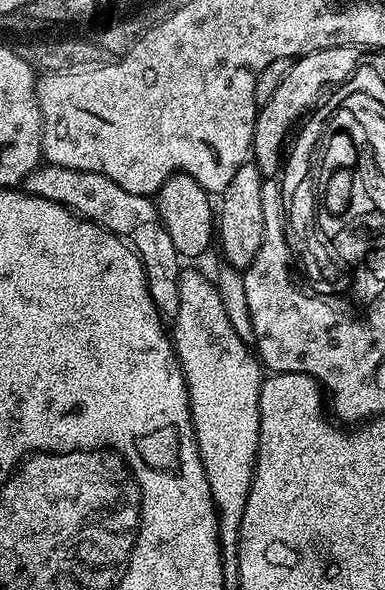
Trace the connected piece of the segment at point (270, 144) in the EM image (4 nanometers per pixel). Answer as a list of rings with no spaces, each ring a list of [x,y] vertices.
[[[327,47],[321,51],[312,51],[309,55],[299,56],[293,62],[290,73],[282,77],[282,85],[274,89],[274,97],[259,104],[256,113],[250,159],[260,170],[261,175],[276,177],[281,174],[282,164],[286,159],[286,144],[289,142],[288,130],[292,126],[295,128],[309,112],[319,107],[332,92],[343,87],[353,75],[357,74],[359,67],[356,66],[360,63],[360,55],[362,51],[359,47]]]

